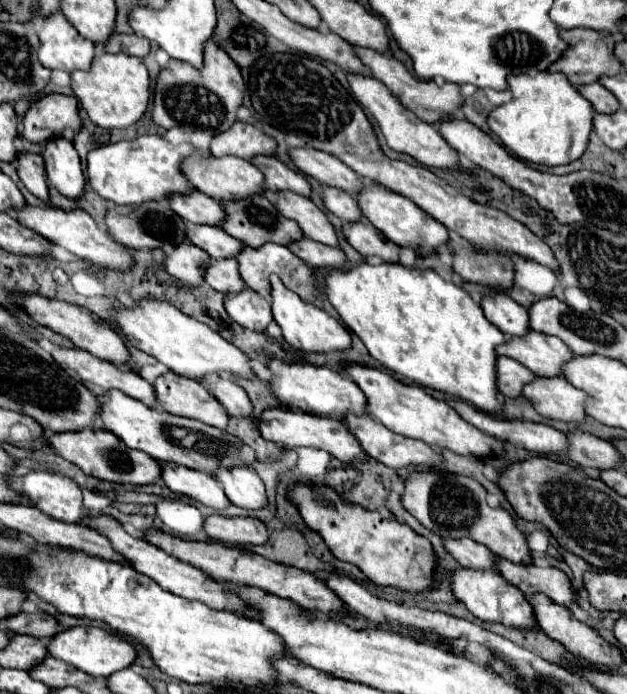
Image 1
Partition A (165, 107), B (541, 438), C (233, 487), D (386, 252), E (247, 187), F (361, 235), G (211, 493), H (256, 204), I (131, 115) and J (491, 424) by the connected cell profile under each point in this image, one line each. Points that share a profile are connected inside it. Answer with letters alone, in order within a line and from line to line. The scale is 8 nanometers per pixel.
A
B J
C
D F
E
G
H
I

